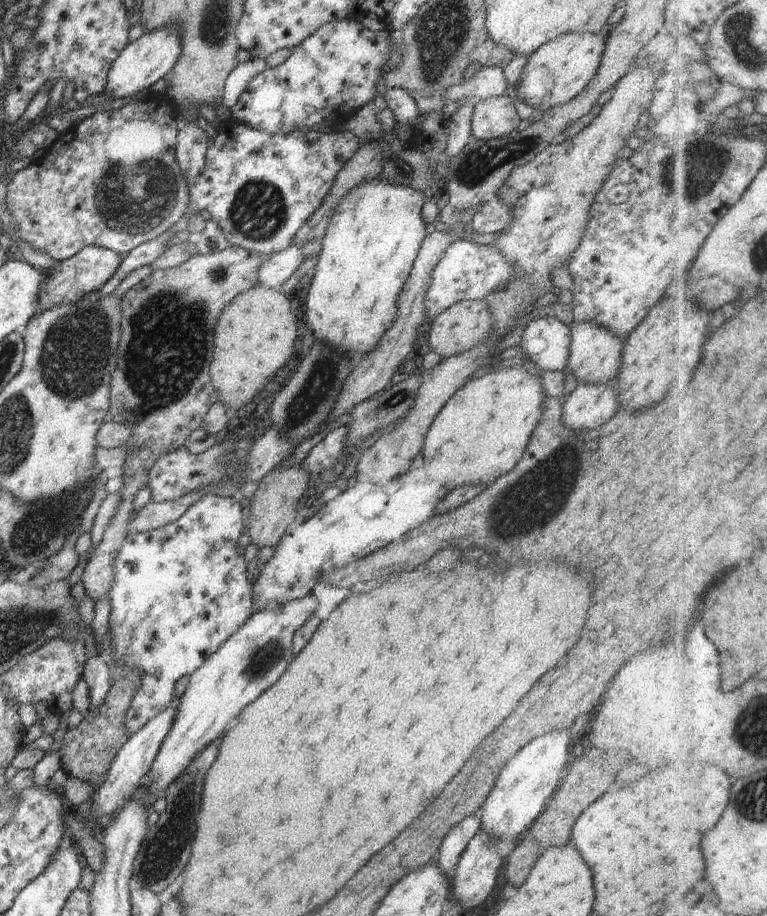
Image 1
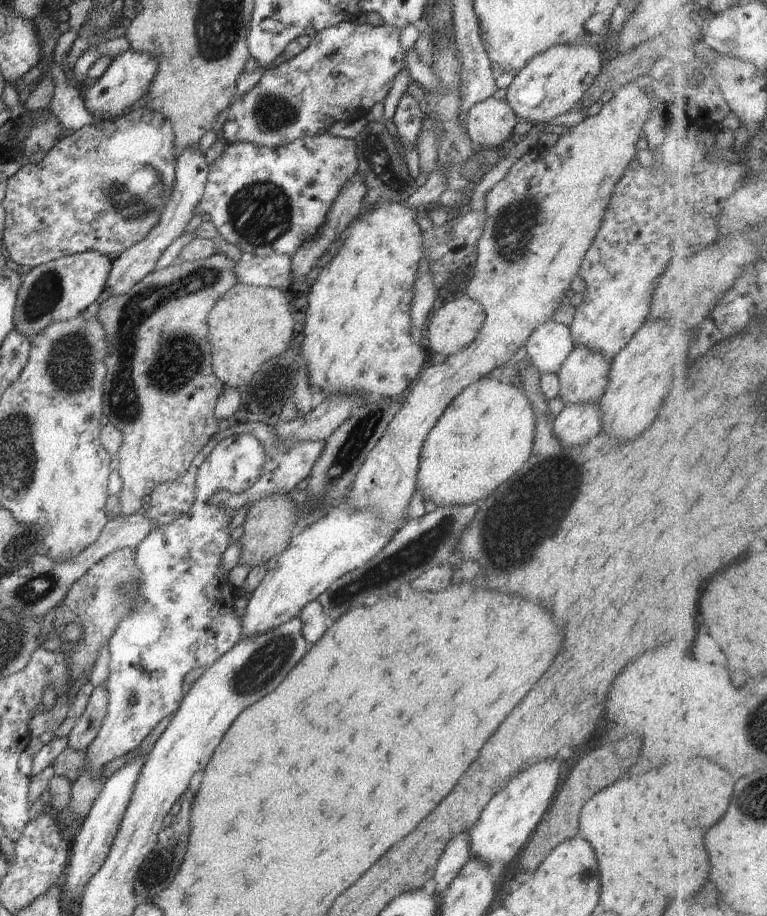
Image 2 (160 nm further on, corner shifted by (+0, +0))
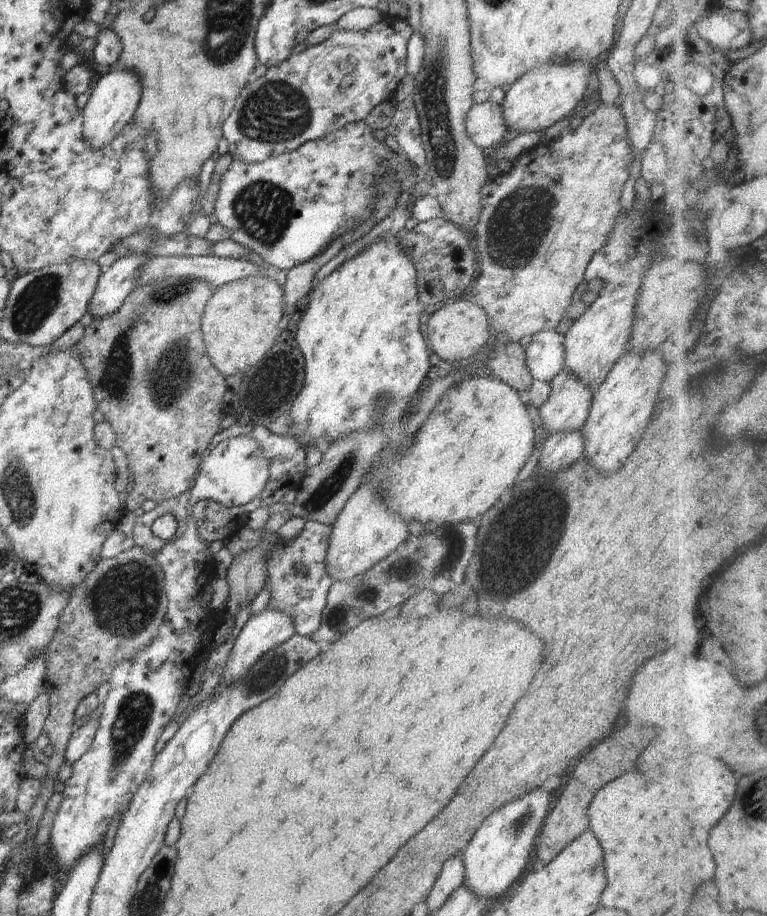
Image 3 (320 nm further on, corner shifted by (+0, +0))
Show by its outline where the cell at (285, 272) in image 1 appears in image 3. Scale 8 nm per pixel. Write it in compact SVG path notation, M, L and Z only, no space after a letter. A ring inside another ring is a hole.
M212 254L204 255L203 257L154 257L141 266L141 271L135 282L135 288L156 284L158 281L167 278L183 278L203 281L211 285L215 290L229 282L254 275L266 275L267 277L274 278L275 271L272 271L274 269L272 266L270 266L268 272L261 272L259 265L246 259L222 258Z

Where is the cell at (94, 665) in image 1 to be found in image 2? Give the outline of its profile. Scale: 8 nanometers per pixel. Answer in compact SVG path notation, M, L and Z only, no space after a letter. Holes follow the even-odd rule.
M103 685L95 688L90 695L85 711L68 735L68 746L75 751L86 751L103 725L108 704L108 691Z

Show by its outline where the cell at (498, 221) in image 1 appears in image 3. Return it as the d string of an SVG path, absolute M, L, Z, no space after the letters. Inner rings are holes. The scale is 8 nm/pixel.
M444 216L418 223L411 230L404 230L398 236L399 246L409 257L416 269L417 289L422 306L440 304L448 298L468 296L470 286L478 273L474 241L459 226L453 225Z

